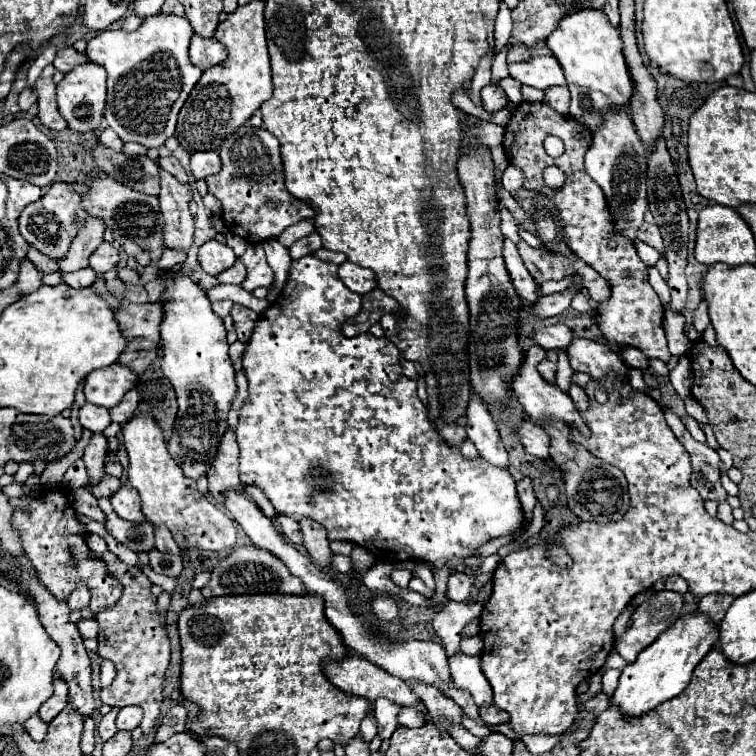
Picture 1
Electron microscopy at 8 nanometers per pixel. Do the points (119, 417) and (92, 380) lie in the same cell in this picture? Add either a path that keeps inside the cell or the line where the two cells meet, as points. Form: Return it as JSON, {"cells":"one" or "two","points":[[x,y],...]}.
{"cells":"two","points":[[109,410],[118,405],[128,391],[137,386]]}

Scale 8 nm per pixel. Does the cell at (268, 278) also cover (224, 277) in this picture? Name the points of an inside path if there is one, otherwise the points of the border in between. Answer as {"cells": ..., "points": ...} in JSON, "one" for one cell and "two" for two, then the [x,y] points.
{"cells":"two","points":[[240,258],[242,260],[242,263],[244,264],[244,267],[246,267],[247,271],[246,278],[244,279],[244,282],[241,285]]}

